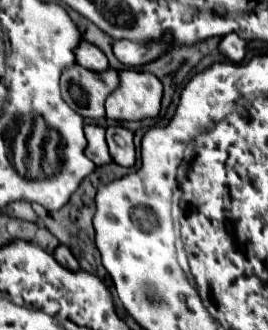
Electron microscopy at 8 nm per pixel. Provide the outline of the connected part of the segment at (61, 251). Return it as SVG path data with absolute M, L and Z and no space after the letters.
M59 245L59 247L55 249L53 257L55 257L55 259L57 259L57 263L59 263L59 265L63 265L65 269L69 269L69 271L79 271L79 263L77 263L77 259L73 257L73 253L69 251L69 247Z

